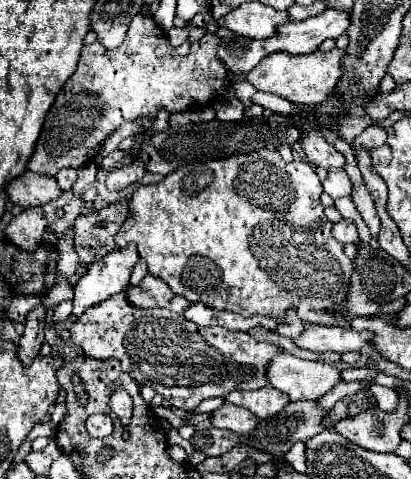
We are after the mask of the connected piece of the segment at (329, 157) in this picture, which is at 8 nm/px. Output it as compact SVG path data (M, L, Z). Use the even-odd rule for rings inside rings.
M308 132L308 136L302 140L302 150L306 154L306 160L314 166L320 166L324 170L344 168L346 158L340 154L320 132Z

